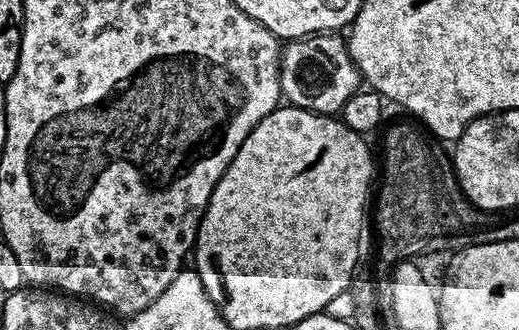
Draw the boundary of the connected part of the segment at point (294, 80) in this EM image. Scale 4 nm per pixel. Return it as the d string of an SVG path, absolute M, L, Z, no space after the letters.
M340 33L314 34L290 41L281 51L281 92L290 106L316 114L340 115L343 104L362 89L363 79Z

